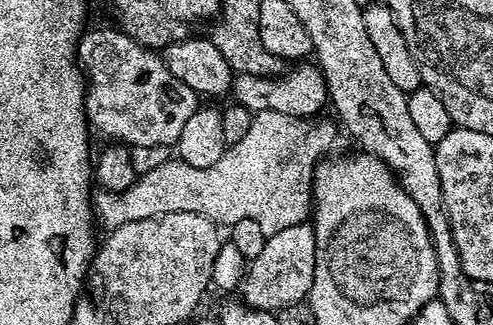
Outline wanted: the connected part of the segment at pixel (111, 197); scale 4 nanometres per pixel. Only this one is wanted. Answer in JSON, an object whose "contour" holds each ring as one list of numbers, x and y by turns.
{"contour":[[329,118,309,119,308,134,304,134,304,138,292,138,292,134,284,130,284,138,288,138,292,146,280,146,280,142,276,142,276,134,260,134,260,146,252,146,252,136,248,134,256,134,256,126,250,126,246,136,237,144,228,146,222,158,212,167,196,168,173,158,146,173,143,171,137,182,122,193,110,194,108,190,97,189,92,196,93,215,108,232,134,220,159,218,170,212,206,215,228,228,245,218,252,219,260,224,267,237,286,228,303,225,313,203,312,156,326,151,336,136,337,123]]}

